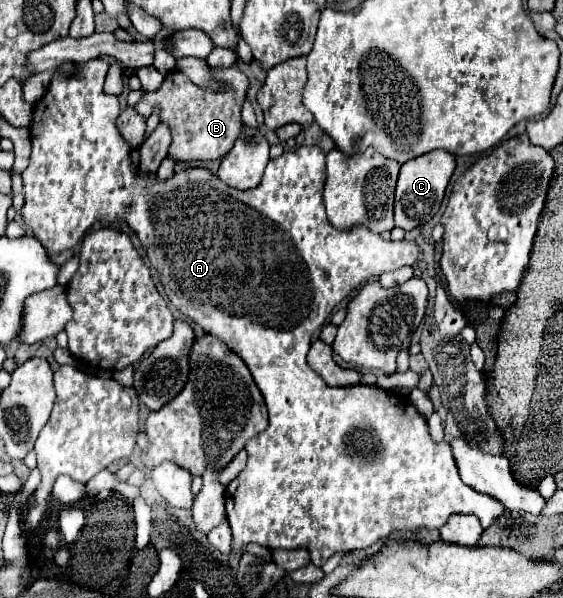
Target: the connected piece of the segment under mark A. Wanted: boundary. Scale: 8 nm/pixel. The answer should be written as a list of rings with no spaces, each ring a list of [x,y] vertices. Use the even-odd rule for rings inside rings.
[[[96,57],[96,59],[90,59],[86,63],[70,63],[70,65],[74,67],[74,71],[66,75],[62,69],[58,69],[54,73],[50,85],[46,87],[46,93],[42,95],[42,99],[34,103],[34,113],[32,113],[32,123],[30,123],[32,155],[30,155],[28,169],[22,173],[24,199],[26,199],[24,209],[22,209],[22,217],[24,217],[26,225],[32,229],[34,237],[50,253],[62,253],[66,249],[74,249],[86,237],[86,231],[90,231],[90,227],[96,221],[106,221],[106,219],[108,219],[108,223],[112,223],[116,219],[126,221],[128,227],[140,239],[142,247],[146,249],[148,259],[150,259],[152,267],[158,271],[160,283],[164,285],[164,291],[166,291],[168,299],[172,301],[172,305],[176,309],[180,309],[188,319],[198,323],[208,335],[226,343],[232,349],[232,353],[240,355],[244,359],[244,363],[248,365],[258,389],[264,395],[264,401],[266,401],[266,407],[268,407],[268,413],[270,413],[270,425],[268,425],[266,431],[258,433],[254,439],[250,439],[246,443],[244,449],[248,453],[248,463],[246,463],[244,471],[226,487],[226,495],[230,497],[230,501],[226,501],[226,517],[228,517],[228,523],[232,527],[232,557],[240,559],[244,555],[244,547],[250,545],[250,543],[256,543],[256,545],[266,547],[270,551],[306,547],[310,551],[312,563],[316,567],[322,567],[328,561],[328,557],[332,557],[338,551],[368,549],[376,541],[388,541],[396,533],[406,535],[406,533],[416,533],[420,529],[440,529],[452,513],[476,515],[484,529],[492,523],[492,519],[496,519],[498,515],[504,515],[506,509],[500,503],[496,503],[496,499],[492,499],[484,493],[472,491],[472,487],[468,487],[460,479],[460,473],[458,473],[456,461],[452,457],[450,445],[446,441],[434,443],[430,439],[426,419],[416,411],[416,407],[410,401],[406,401],[402,397],[396,397],[396,395],[392,395],[392,393],[388,393],[380,387],[368,387],[368,385],[328,387],[306,363],[306,353],[310,349],[310,335],[314,331],[320,331],[320,327],[324,325],[328,315],[332,315],[334,307],[342,299],[346,299],[352,291],[356,291],[360,285],[364,285],[368,279],[372,279],[380,273],[386,273],[386,271],[394,271],[402,265],[412,265],[418,259],[418,253],[420,253],[416,241],[406,241],[406,239],[388,241],[380,233],[372,233],[364,225],[356,225],[356,227],[350,227],[350,229],[336,229],[328,221],[328,217],[324,213],[324,203],[322,203],[322,189],[324,189],[324,179],[326,179],[324,153],[320,151],[320,147],[314,147],[314,145],[312,147],[302,145],[296,151],[286,151],[280,157],[270,159],[270,163],[266,165],[262,183],[254,189],[248,189],[248,191],[228,187],[214,173],[210,173],[206,167],[186,167],[182,171],[176,171],[168,179],[160,179],[156,173],[140,171],[140,167],[132,161],[132,145],[124,139],[124,135],[116,127],[116,119],[120,115],[118,97],[104,93],[104,79],[106,79],[106,73],[108,73],[108,67],[110,67],[108,61],[102,59],[102,57]]]

